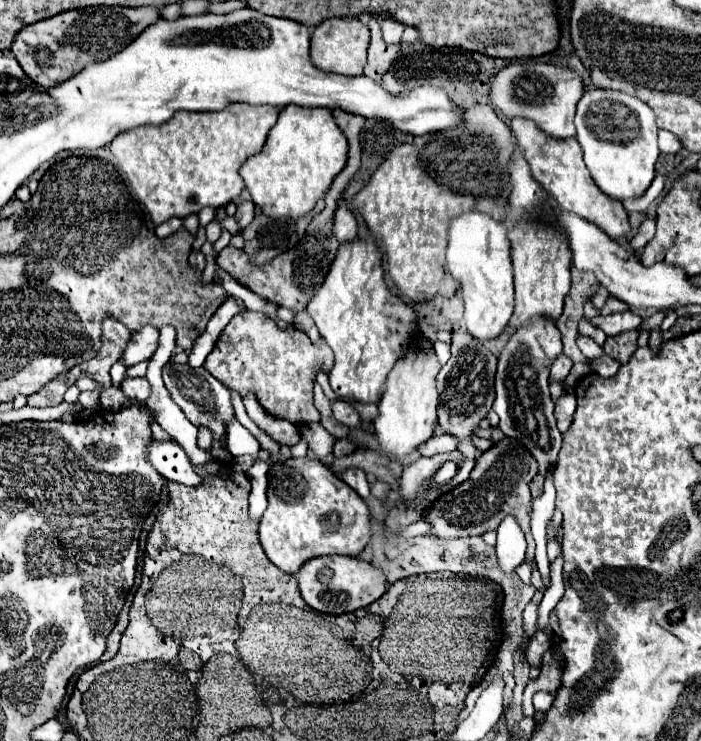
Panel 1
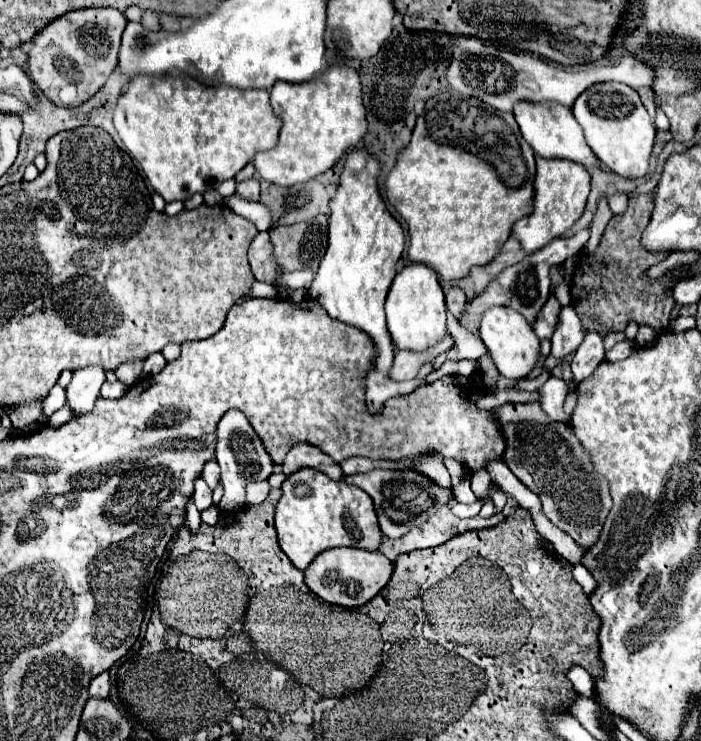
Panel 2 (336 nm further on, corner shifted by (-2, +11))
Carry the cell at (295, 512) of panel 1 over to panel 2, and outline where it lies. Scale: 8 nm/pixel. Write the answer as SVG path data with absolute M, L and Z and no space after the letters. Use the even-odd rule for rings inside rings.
M301 468L289 474L281 486L283 496L275 510L275 528L281 550L289 560L305 570L311 560L333 546L353 546L363 550L377 550L381 544L381 528L369 494L345 480L331 480L315 468Z

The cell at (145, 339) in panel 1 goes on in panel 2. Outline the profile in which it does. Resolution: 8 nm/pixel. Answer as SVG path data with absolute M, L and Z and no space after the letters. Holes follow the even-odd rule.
M87 366L73 372L73 380L67 386L67 404L73 408L75 416L81 416L93 410L95 400L99 398L99 388L105 382L103 366Z

